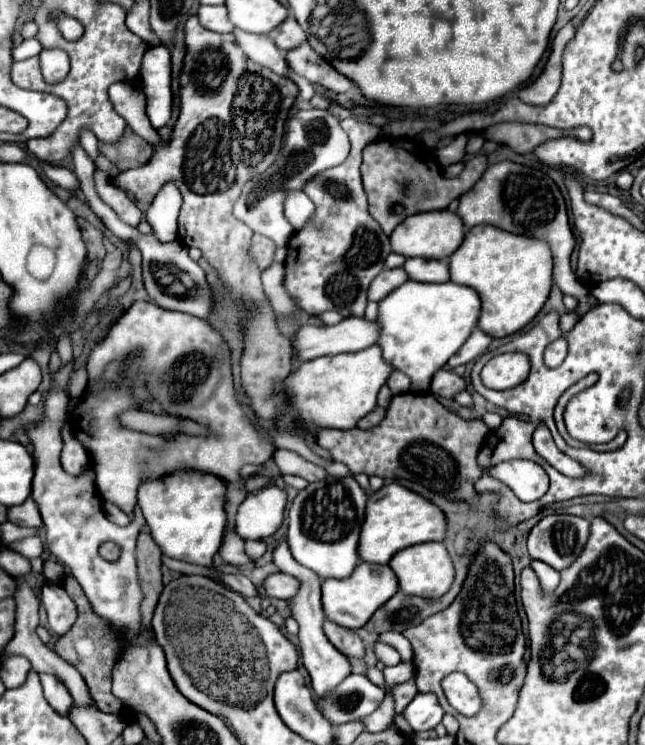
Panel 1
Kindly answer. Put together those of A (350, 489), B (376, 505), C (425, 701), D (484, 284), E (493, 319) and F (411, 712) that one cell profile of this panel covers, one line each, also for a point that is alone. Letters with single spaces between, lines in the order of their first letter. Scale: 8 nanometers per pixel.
A
B
C F
D E

